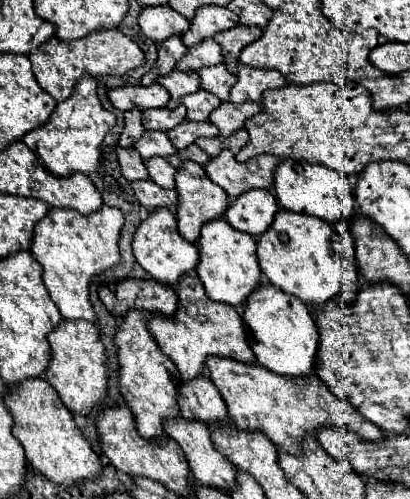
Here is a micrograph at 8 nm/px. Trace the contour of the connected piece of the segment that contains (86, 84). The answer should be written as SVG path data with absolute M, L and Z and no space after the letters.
M82 75L82 81L76 83L72 95L60 101L50 115L50 119L38 127L28 131L22 141L42 159L46 169L54 175L68 177L74 171L92 175L100 165L100 147L106 133L116 125L114 113L106 111L96 95L96 79L90 75Z

